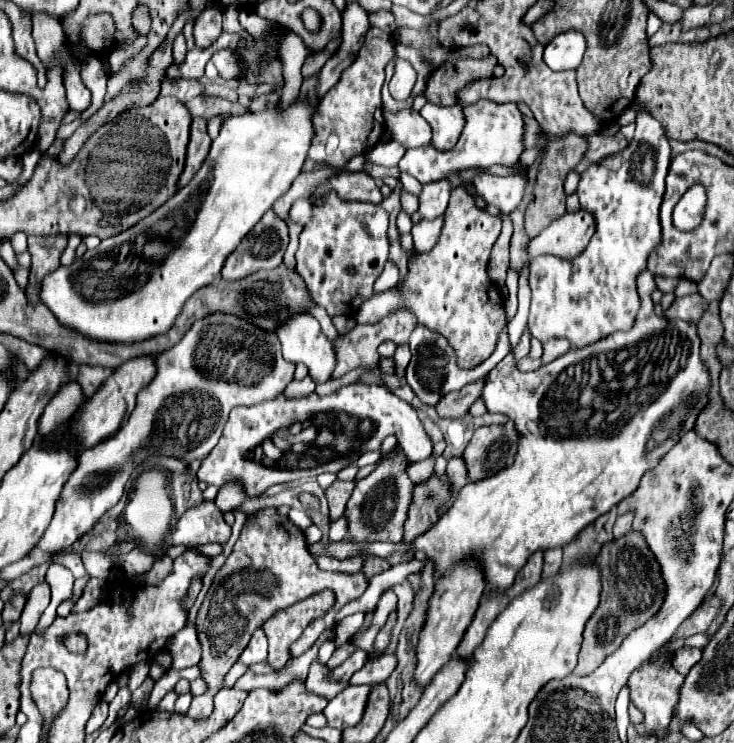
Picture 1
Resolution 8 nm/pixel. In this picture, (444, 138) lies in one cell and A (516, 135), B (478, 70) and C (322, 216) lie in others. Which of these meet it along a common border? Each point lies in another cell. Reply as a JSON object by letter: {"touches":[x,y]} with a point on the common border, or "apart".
{"A":{"touches":[458,136]},"B":{"touches":[441,105]},"C":"apart"}

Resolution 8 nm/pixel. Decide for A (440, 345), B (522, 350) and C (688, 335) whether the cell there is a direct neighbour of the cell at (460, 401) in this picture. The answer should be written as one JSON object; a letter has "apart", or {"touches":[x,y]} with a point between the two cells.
{"A":{"touches":[457,389]},"B":"apart","C":{"touches":[482,388]}}

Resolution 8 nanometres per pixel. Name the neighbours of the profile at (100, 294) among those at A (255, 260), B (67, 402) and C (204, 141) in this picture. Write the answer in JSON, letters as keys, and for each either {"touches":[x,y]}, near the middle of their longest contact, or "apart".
{"A":{"touches":[240,242]},"B":"apart","C":{"touches":[198,168]}}

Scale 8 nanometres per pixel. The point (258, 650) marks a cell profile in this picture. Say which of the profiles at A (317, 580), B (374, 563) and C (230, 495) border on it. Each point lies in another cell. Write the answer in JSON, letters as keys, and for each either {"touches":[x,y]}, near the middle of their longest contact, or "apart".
{"A":{"touches":[248,642]},"B":"apart","C":"apart"}

